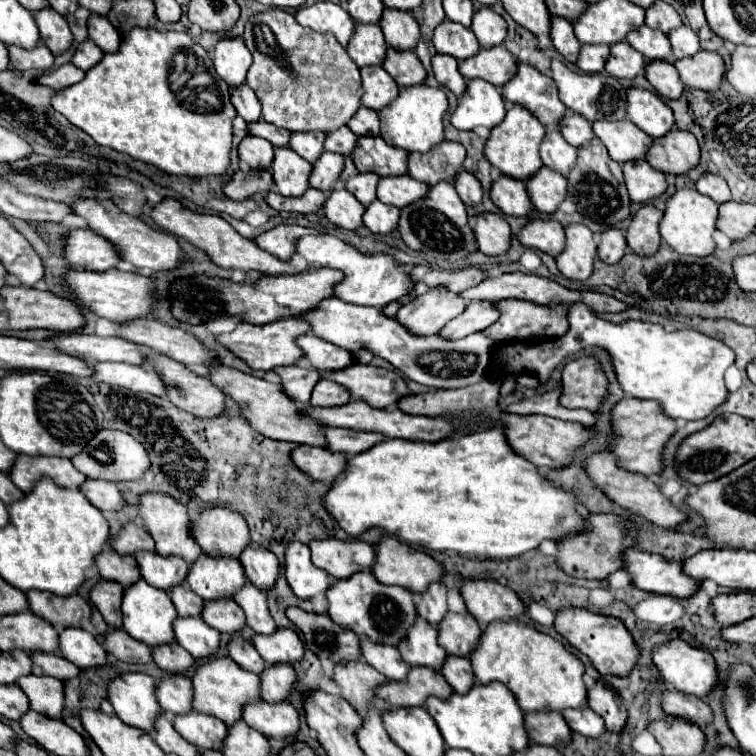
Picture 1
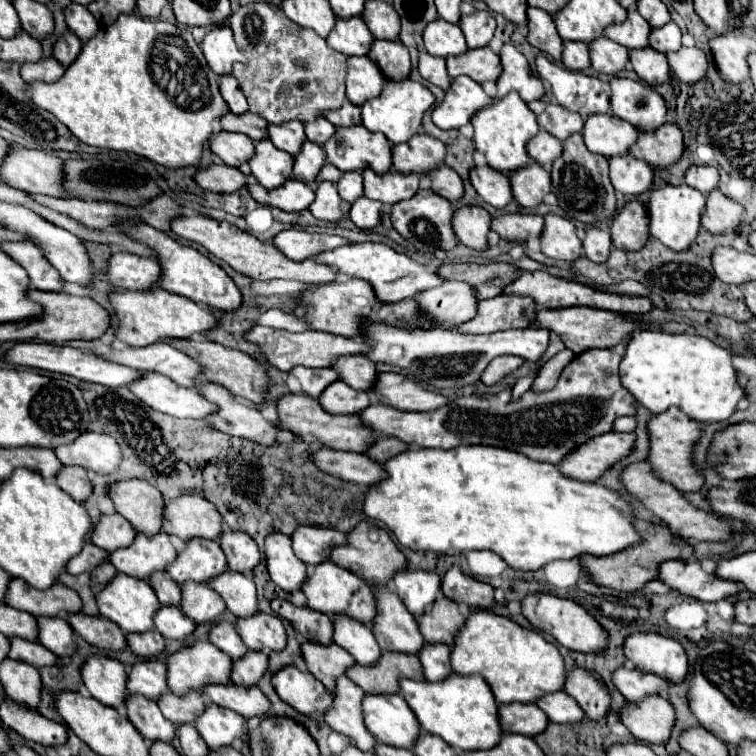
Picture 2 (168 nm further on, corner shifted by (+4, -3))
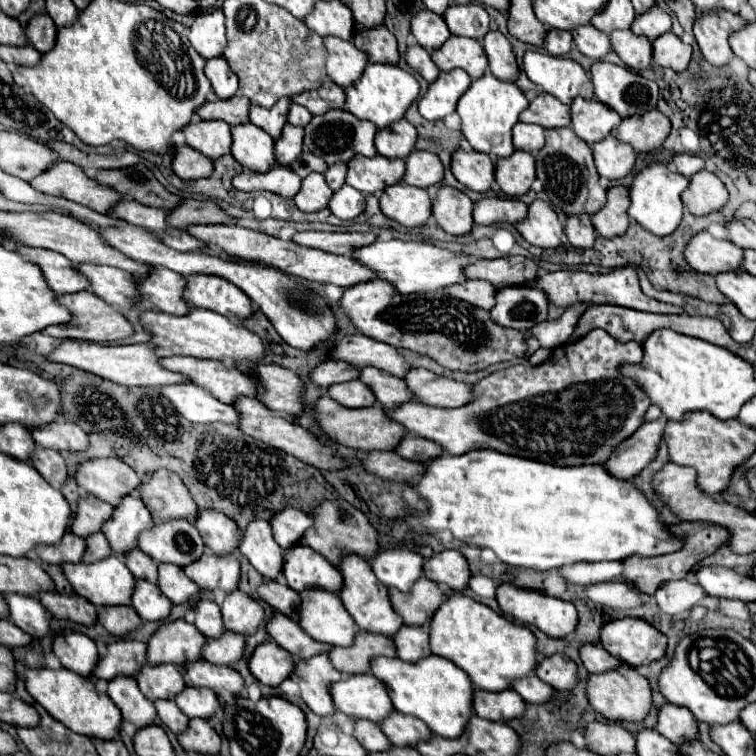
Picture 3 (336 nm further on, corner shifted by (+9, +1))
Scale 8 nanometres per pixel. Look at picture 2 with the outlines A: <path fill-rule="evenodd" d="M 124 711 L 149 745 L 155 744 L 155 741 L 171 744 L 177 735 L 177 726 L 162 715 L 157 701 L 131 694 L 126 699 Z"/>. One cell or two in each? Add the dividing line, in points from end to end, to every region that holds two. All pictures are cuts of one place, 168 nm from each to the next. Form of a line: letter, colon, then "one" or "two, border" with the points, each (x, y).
A: one

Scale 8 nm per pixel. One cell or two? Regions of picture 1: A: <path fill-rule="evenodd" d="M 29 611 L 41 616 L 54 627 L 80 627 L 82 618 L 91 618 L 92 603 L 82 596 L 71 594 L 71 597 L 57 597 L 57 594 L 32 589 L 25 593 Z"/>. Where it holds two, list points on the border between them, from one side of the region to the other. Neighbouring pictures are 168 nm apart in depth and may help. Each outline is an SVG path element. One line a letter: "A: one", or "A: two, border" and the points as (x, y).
A: one

